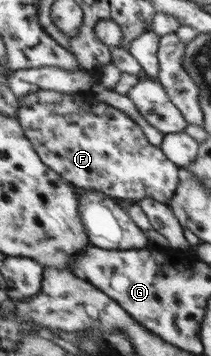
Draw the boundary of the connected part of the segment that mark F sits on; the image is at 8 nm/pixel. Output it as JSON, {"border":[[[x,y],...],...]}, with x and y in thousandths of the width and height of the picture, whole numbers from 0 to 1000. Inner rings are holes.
{"border":[[[190,250],[85,281],[81,329],[142,396],[180,407],[175,430],[199,430],[194,449],[218,452],[237,475],[289,489],[360,528],[445,534],[536,556],[621,559],[635,567],[711,553],[791,573],[858,520],[858,480],[844,480],[844,463],[825,463],[825,455],[749,413],[730,407],[711,413],[673,362],[635,351],[635,337],[597,317],[464,284],[436,256],[284,261],[237,250]]]}

